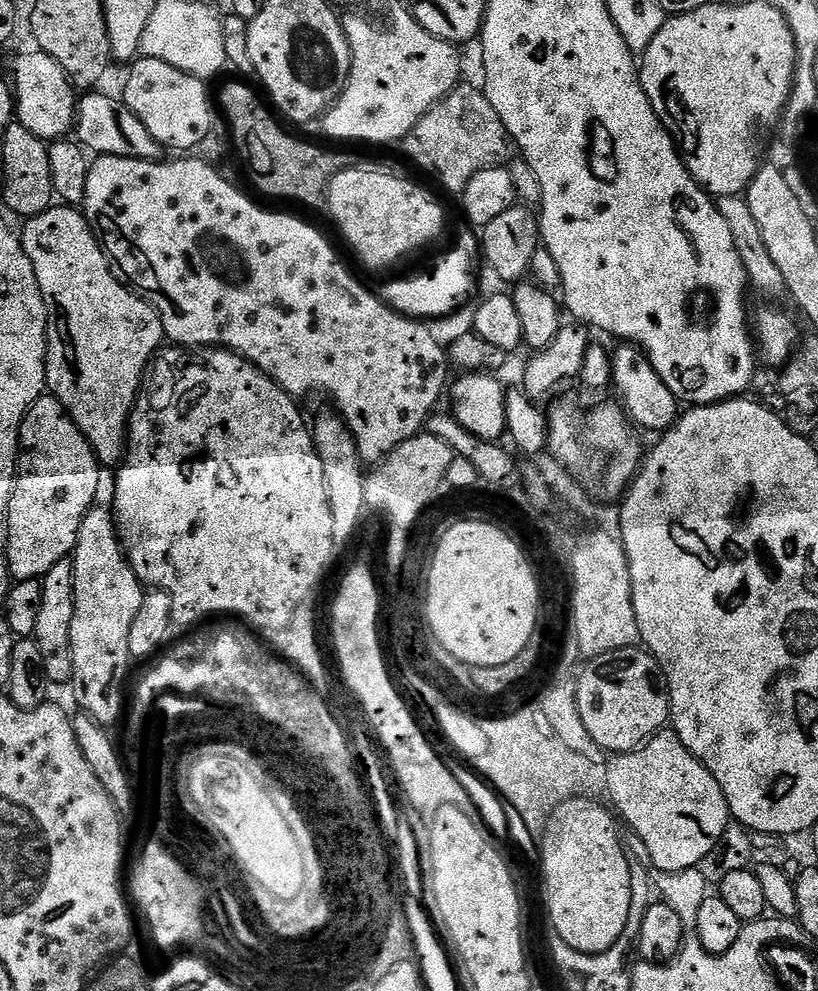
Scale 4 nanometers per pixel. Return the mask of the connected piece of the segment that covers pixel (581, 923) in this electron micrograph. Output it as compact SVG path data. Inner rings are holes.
M564 804L560 812L556 812L556 820L552 820L552 832L548 832L548 848L538 853L540 868L544 871L544 900L548 903L548 916L552 919L551 931L557 932L567 946L586 955L601 955L614 946L630 922L630 873L624 868L624 856L620 856L620 848L616 845L616 832L612 832L612 820L596 808L596 804Z

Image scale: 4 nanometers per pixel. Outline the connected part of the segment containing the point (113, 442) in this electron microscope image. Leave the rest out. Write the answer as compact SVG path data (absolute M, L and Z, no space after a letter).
M72 206L50 207L42 214L27 217L27 219L23 221L19 238L20 244L26 250L26 258L30 258L30 266L34 266L34 278L38 278L38 286L42 290L42 298L46 302L49 313L54 317L54 322L48 325L48 361L46 362L46 374L48 375L47 391L55 396L56 401L68 411L68 417L76 423L78 430L82 430L86 442L90 442L90 446L94 450L96 461L105 469L112 467L112 469L115 469L124 459L128 442L128 420L132 416L133 408L136 406L136 398L142 391L142 385L146 380L146 373L149 371L154 357L161 351L162 345L166 340L164 327L160 321L160 315L158 315L141 296L137 296L124 281L119 280L119 278L112 273L112 265L109 264L108 257L105 256L103 248L100 247L100 241L97 240L95 234L93 234L92 227L89 226L83 211L77 210Z

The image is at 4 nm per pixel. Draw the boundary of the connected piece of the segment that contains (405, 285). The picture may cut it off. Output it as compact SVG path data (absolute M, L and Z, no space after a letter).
M464 226L453 238L448 253L438 257L433 268L404 276L401 280L388 280L378 288L378 295L392 311L402 316L419 318L424 322L432 322L435 316L448 316L455 308L462 307L472 292L472 259L478 256L481 248L477 233L471 227Z

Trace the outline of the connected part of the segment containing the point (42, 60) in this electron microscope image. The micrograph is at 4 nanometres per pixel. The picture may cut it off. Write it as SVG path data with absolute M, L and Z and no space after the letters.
M31 51L22 53L12 64L10 84L14 89L15 119L39 140L55 142L65 139L73 131L76 122L77 89L70 83L62 66L50 58L50 54Z

